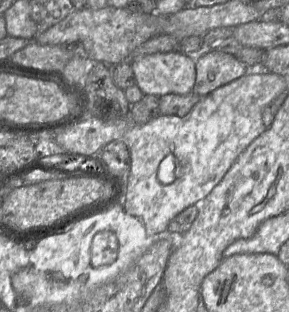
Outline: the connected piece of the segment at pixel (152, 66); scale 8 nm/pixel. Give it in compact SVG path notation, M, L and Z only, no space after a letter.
M178 50L131 59L136 85L144 94L188 94L196 81L195 56Z

